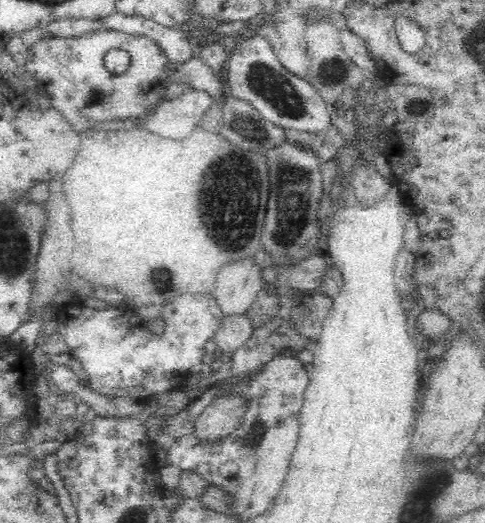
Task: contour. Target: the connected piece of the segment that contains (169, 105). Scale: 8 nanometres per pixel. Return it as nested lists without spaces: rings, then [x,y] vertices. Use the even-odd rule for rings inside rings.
[[[189,88],[178,97],[162,102],[143,126],[167,138],[187,138],[199,126],[212,103],[209,93]]]

